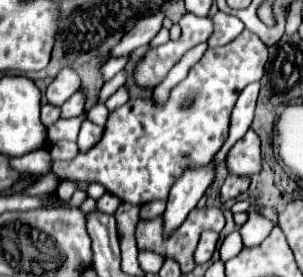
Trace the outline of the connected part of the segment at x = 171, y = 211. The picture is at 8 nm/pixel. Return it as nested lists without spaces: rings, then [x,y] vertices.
[[[209,163],[207,167],[201,169],[187,169],[181,179],[171,187],[169,199],[167,199],[167,209],[163,213],[163,223],[165,223],[165,235],[171,235],[181,223],[187,219],[189,211],[195,209],[197,201],[203,197],[205,189],[211,185],[215,177],[215,167]]]

